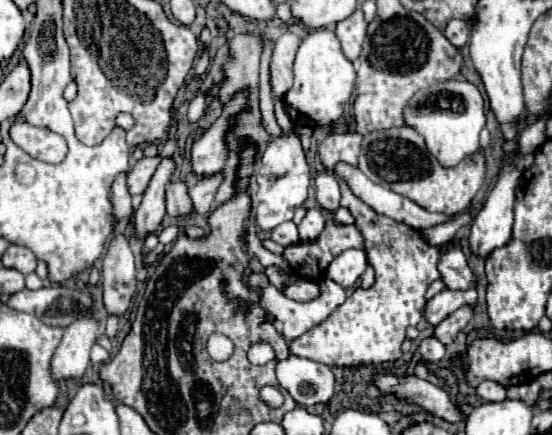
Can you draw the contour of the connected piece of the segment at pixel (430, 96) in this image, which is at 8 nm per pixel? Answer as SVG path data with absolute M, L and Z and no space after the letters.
M445 81L419 91L405 109L405 121L425 137L427 149L443 167L455 167L467 155L479 151L479 133L487 123L481 91L469 81Z

